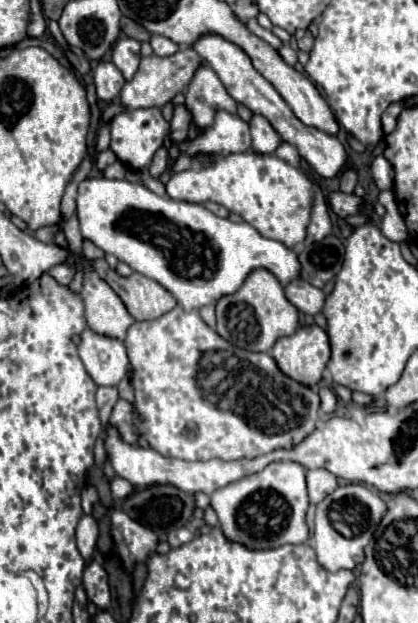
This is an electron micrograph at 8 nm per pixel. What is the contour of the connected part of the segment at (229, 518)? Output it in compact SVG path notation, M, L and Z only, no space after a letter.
M283 460L265 466L261 472L235 480L211 494L211 508L219 516L225 536L247 548L277 548L283 544L303 544L309 538L307 508L309 496L305 486L305 468L301 464Z

